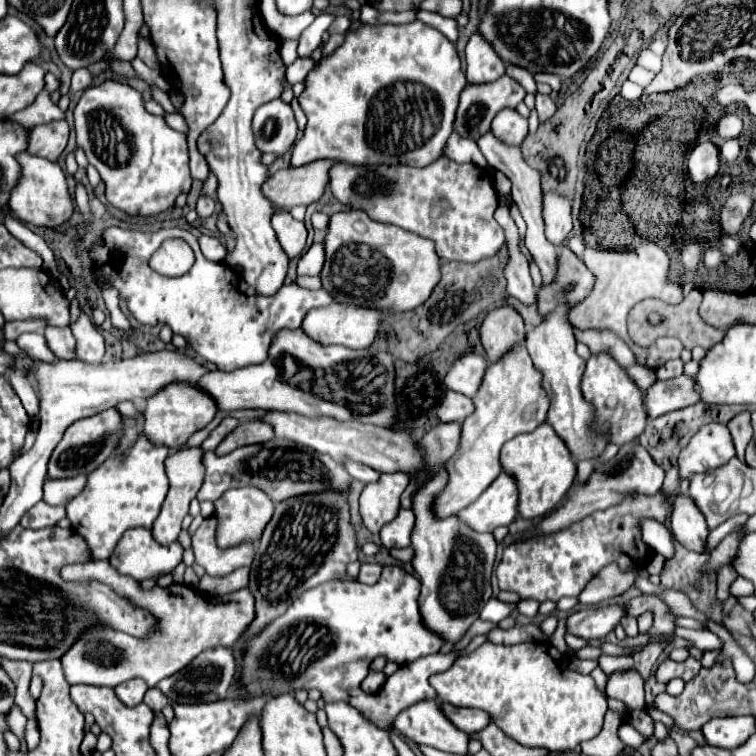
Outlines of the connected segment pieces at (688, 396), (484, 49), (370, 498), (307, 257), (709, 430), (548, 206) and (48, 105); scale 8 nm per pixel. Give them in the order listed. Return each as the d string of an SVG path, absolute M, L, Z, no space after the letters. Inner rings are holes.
M680 375L668 381L656 381L646 389L644 407L648 419L656 419L668 411L684 409L688 405L698 403L700 397L694 387L694 379Z
M474 33L466 45L466 79L468 83L490 83L506 71L504 61L492 51L492 45Z
M402 471L382 473L376 483L368 483L360 495L360 515L364 525L378 533L384 523L392 521L400 509L400 495L410 477Z
M314 243L298 261L298 275L320 275L324 265L324 245L322 243Z
M708 423L692 437L688 447L680 451L680 481L694 473L722 467L734 455L736 451L728 427L720 423Z
M542 191L542 215L546 223L548 241L556 247L562 245L568 233L572 231L570 201L554 191Z
M46 89L40 91L40 95L36 97L36 103L32 103L30 107L26 107L24 111L19 111L9 118L24 127L34 127L40 123L50 123L56 119L64 119L64 113L60 111L58 105L52 103L50 93Z

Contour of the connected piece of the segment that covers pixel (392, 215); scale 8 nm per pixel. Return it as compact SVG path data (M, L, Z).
M448 157L424 169L408 165L380 165L370 169L336 163L330 169L330 191L340 203L366 211L374 221L398 225L432 239L440 259L478 263L496 255L504 245L504 231L494 219L498 193L492 187L490 173L474 163L462 165Z

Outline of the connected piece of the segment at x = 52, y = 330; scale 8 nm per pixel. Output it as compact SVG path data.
M48 327L46 333L46 343L50 351L56 355L56 359L76 359L76 341L72 337L70 327L58 329L58 327Z

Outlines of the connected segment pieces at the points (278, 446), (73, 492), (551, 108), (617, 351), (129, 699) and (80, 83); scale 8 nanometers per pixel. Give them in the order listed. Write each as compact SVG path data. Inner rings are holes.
M270 439L266 443L258 445L246 445L236 451L232 451L226 457L218 457L214 451L204 453L204 465L206 465L206 477L204 485L198 491L198 501L216 501L224 491L232 487L244 487L252 485L262 489L274 503L280 503L284 499L316 493L316 491L350 491L352 477L348 471L336 463L330 455L316 453L308 447L296 445L286 439Z
M76 475L70 479L48 479L46 483L46 503L66 505L74 499L86 485L86 475Z
M538 93L538 95L536 95L536 111L538 111L538 115L540 115L540 121L546 121L546 119L550 119L550 117L554 115L556 103L550 99L550 95Z
M574 329L574 335L576 335L577 342L582 342L588 346L592 355L608 353L622 367L628 367L628 365L634 365L636 363L634 361L634 355L626 347L626 343L618 335L612 335L610 331L596 331L596 329L578 331L578 329Z
M130 679L128 683L122 683L122 685L116 687L118 699L128 707L142 703L142 697L144 697L146 691L148 691L148 685L142 679Z
M78 69L72 75L72 87L70 87L70 91L84 91L90 85L92 85L92 73L88 69Z

